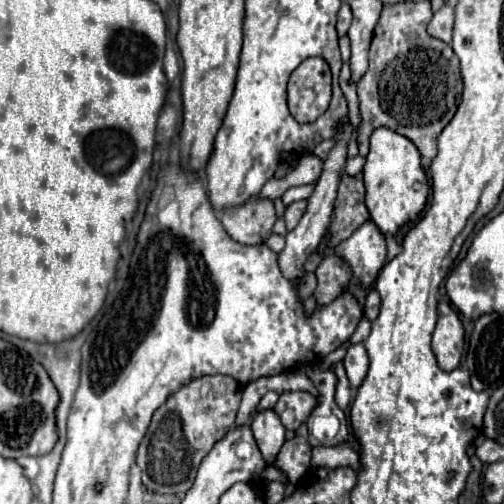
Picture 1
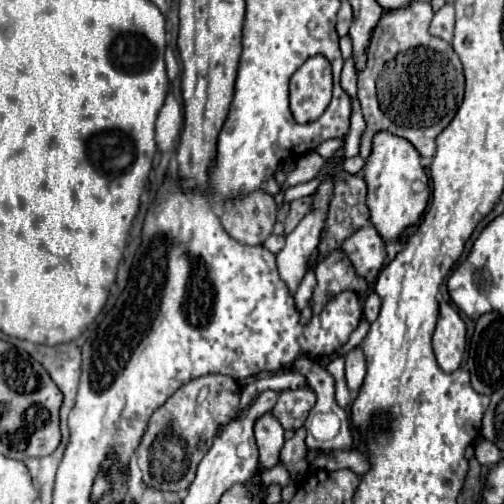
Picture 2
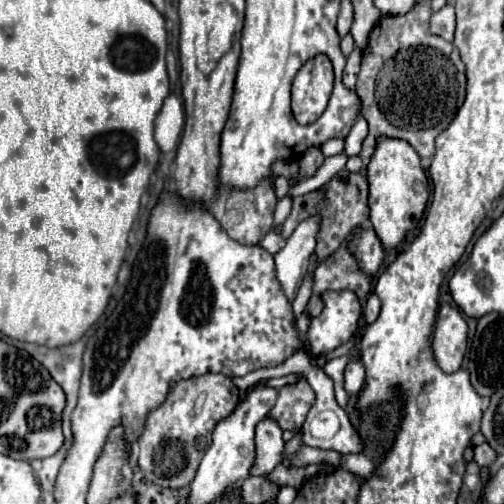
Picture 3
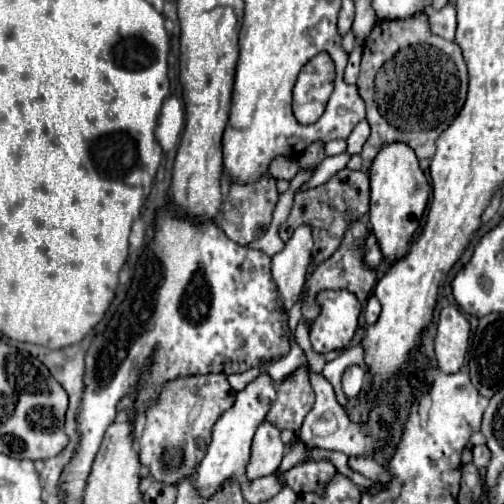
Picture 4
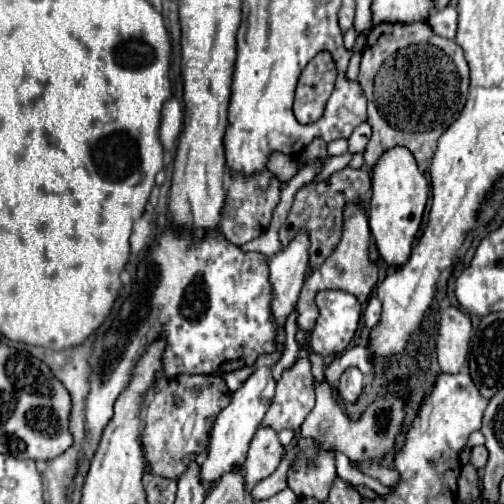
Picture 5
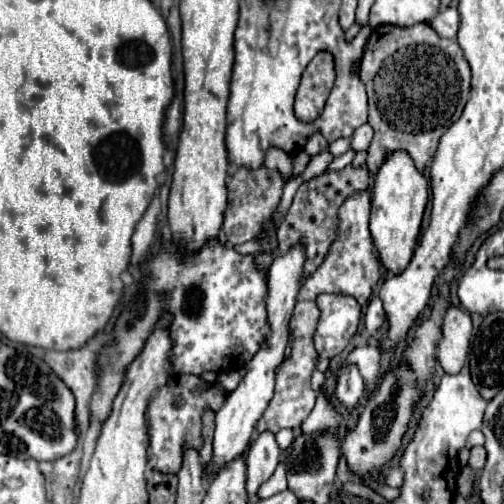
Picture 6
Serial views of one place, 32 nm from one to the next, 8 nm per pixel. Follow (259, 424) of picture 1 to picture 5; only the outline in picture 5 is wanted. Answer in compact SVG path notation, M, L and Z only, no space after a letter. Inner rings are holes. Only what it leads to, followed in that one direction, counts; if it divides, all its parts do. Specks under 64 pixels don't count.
M260 426L252 438L248 460L244 464L246 488L252 490L258 480L268 478L278 468L282 456L284 446L278 440L278 432L268 426Z

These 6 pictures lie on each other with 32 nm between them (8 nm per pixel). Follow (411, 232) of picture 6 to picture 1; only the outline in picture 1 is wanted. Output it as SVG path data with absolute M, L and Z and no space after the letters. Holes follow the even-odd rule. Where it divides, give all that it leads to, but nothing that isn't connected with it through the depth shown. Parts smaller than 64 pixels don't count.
M376 128L370 136L370 152L362 174L370 218L382 232L396 234L404 222L416 220L428 198L428 178L420 166L420 152L412 140L390 128Z

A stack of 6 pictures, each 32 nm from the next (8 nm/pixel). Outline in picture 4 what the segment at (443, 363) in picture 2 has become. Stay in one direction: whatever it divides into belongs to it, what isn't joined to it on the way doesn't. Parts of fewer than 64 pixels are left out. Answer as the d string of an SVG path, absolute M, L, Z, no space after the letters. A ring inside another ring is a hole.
M452 304L444 306L440 310L438 332L434 338L436 362L442 372L452 374L460 370L468 350L468 338L470 338L470 324L464 318L464 314L458 310L458 306Z

